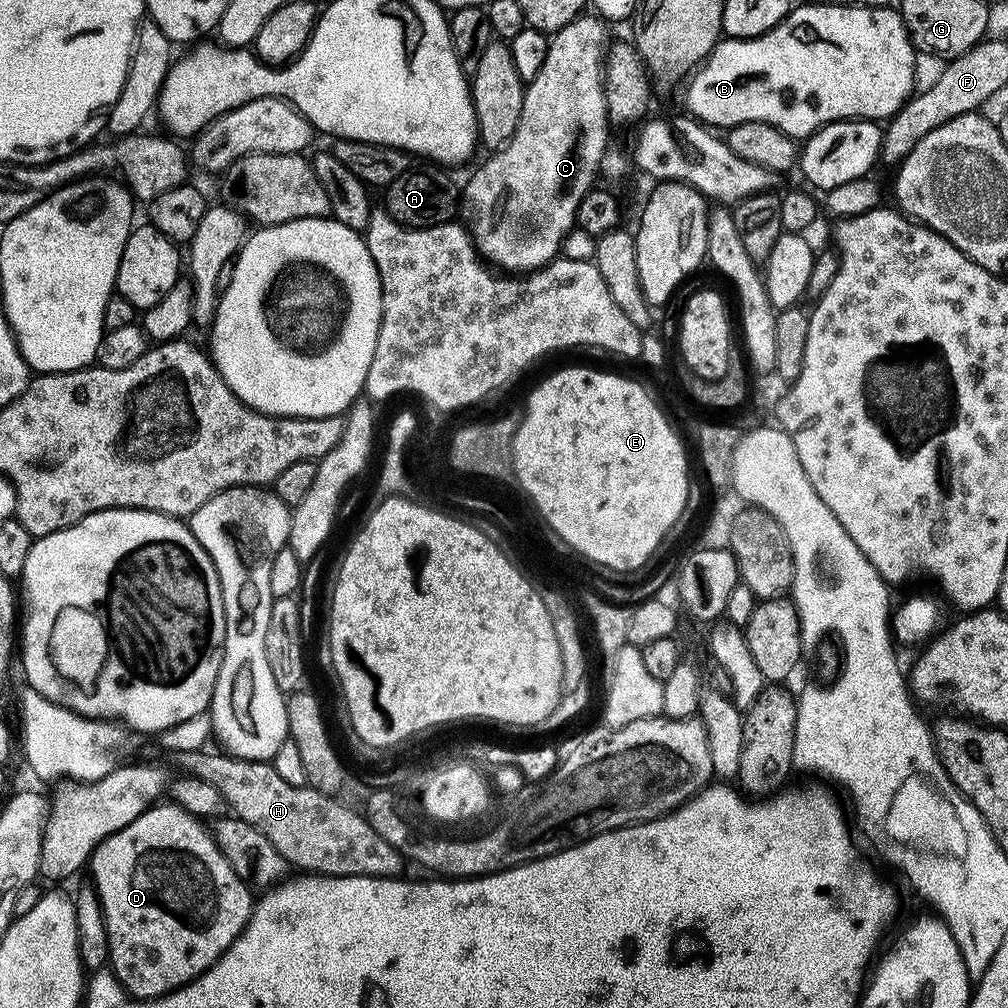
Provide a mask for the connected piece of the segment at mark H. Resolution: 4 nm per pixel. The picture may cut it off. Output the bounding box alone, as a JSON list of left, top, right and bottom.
[174,750,405,878]

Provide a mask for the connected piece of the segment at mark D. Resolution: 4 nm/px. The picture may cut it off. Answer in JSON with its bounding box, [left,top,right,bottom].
[91,802,253,1000]

